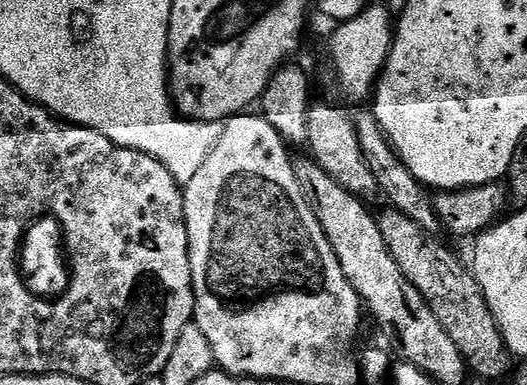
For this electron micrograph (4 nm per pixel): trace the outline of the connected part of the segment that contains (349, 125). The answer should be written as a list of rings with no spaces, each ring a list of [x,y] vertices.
[[[310,103],[307,114],[308,155],[322,170],[331,174],[343,190],[358,198],[370,198],[378,195],[375,174],[371,174],[371,166],[363,158],[363,150],[359,146],[357,125],[352,115],[348,116],[341,108],[333,104]]]

